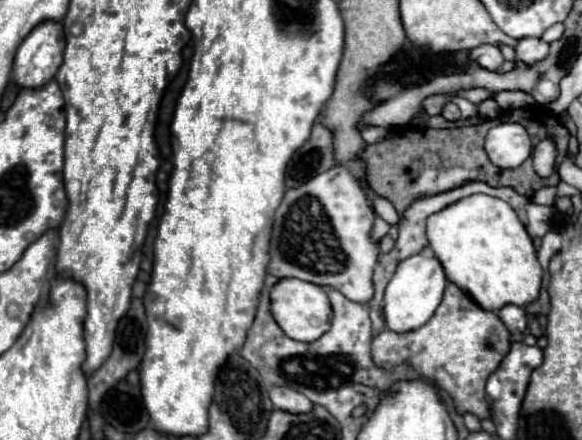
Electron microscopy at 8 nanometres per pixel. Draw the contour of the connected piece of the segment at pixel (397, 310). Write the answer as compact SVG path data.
M425 250L425 252L419 252L415 256L409 256L407 260L403 260L397 266L395 276L391 278L391 282L385 288L383 316L385 316L387 328L393 332L409 332L409 330L421 328L437 310L437 306L443 298L445 284L447 284L445 270L431 252Z

